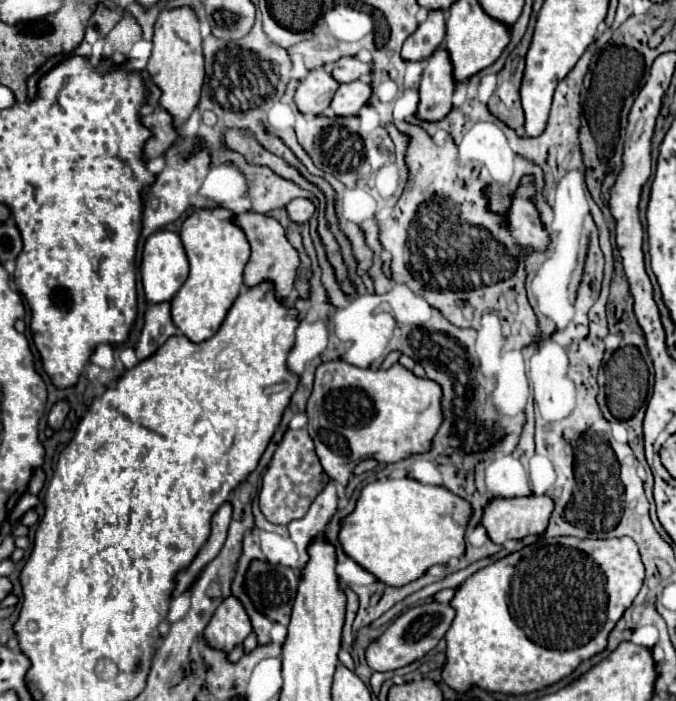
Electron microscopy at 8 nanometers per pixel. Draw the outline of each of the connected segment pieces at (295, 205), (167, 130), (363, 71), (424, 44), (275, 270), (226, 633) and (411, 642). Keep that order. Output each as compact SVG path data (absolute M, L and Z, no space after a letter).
M293 199L285 205L285 209L287 209L287 215L293 223L307 223L315 211L315 207L309 199Z
M155 109L155 113L141 117L141 123L151 131L151 137L143 147L143 161L161 157L177 137L177 131L171 125L171 115L165 109Z
M343 57L339 59L333 69L331 69L331 77L337 81L337 83L349 83L349 81L355 81L355 79L361 79L365 75L371 73L371 67L363 61L357 61L355 57Z
M429 13L417 31L405 41L401 57L405 61L423 61L443 45L445 37L445 15Z
M237 213L233 215L235 225L239 225L251 245L251 257L249 263L243 271L243 283L245 287L255 287L263 281L269 281L275 289L275 297L277 301L285 301L293 295L293 281L297 275L297 267L299 267L299 255L297 251L289 245L283 227L273 219L273 217L265 217L261 213Z
M227 597L215 611L203 631L203 639L211 649L231 653L251 633L251 621L243 605L235 597Z
M429 601L429 603L419 605L419 607L411 607L409 611L399 615L393 621L393 625L389 625L375 641L369 643L369 647L365 649L367 665L371 667L371 671L383 673L383 671L395 671L399 667L405 667L417 659L421 659L447 633L453 617L455 617L455 611L449 605L437 603L437 601Z

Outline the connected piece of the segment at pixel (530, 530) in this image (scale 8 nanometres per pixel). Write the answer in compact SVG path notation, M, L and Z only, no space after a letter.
M513 497L493 499L485 505L481 525L493 543L521 539L525 535L541 535L547 529L553 501L549 497Z

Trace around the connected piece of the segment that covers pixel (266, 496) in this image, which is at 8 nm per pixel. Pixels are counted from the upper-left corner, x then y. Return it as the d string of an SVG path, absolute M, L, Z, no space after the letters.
M289 429L285 437L281 439L263 475L263 485L259 493L259 509L267 521L277 523L277 525L289 525L291 521L305 517L313 499L323 491L327 483L329 483L329 477L327 473L323 473L323 467L319 465L319 459L315 457L315 447L307 429L297 429L297 431Z

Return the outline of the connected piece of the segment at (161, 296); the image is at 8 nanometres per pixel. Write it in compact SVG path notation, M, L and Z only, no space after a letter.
M173 231L153 233L143 247L143 261L141 261L141 281L147 301L149 303L171 301L171 297L179 291L179 285L183 285L183 281L187 279L187 273L189 273L187 255L179 235Z

